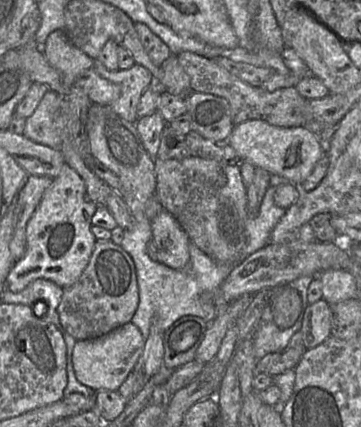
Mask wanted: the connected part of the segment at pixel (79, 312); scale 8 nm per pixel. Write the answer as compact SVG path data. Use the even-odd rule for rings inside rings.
M97 240L81 276L73 285L63 288L57 311L63 330L78 341L100 337L130 322L138 302L138 283L132 257L111 240Z

